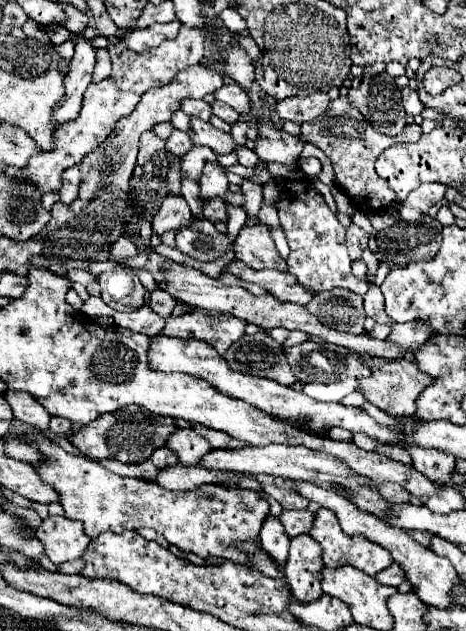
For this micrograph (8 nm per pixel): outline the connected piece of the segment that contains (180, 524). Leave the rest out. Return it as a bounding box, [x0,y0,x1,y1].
[21,431,269,565]

